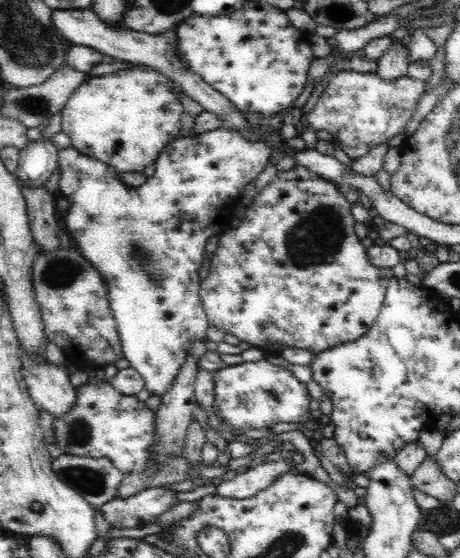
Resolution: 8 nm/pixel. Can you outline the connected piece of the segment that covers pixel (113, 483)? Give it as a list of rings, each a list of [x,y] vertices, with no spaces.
[[[64,453],[52,458],[52,469],[68,487],[97,508],[117,497],[122,472],[108,458],[89,458]]]

